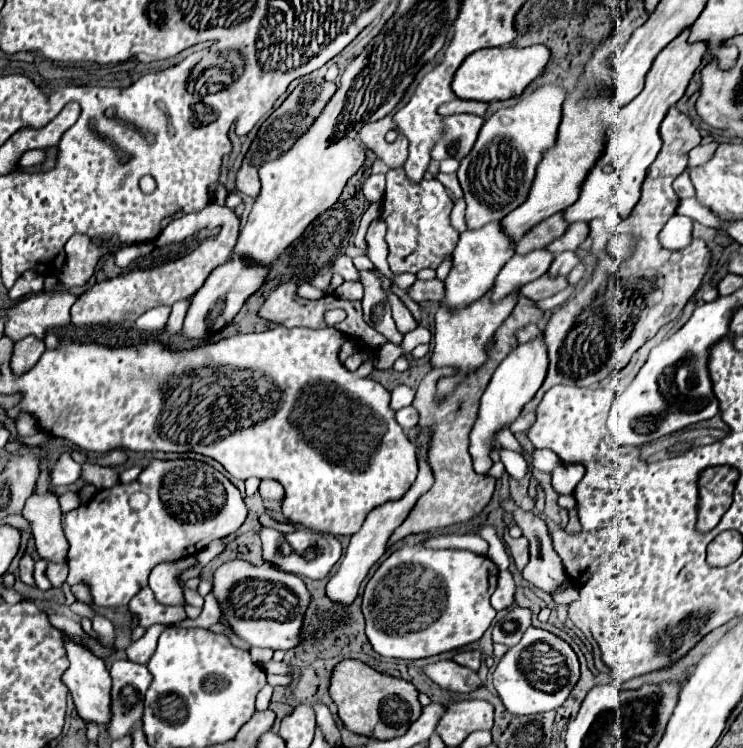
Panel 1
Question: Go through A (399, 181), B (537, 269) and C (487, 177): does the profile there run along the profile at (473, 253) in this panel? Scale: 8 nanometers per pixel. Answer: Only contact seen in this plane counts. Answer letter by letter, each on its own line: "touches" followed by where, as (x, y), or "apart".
A: touches (455, 246)
B: touches (500, 270)
C: touches (484, 225)

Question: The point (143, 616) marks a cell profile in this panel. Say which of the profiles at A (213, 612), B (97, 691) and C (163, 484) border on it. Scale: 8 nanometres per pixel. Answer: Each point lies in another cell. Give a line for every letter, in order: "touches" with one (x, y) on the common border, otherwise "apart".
A: touches (179, 621)
B: apart
C: touches (137, 594)

